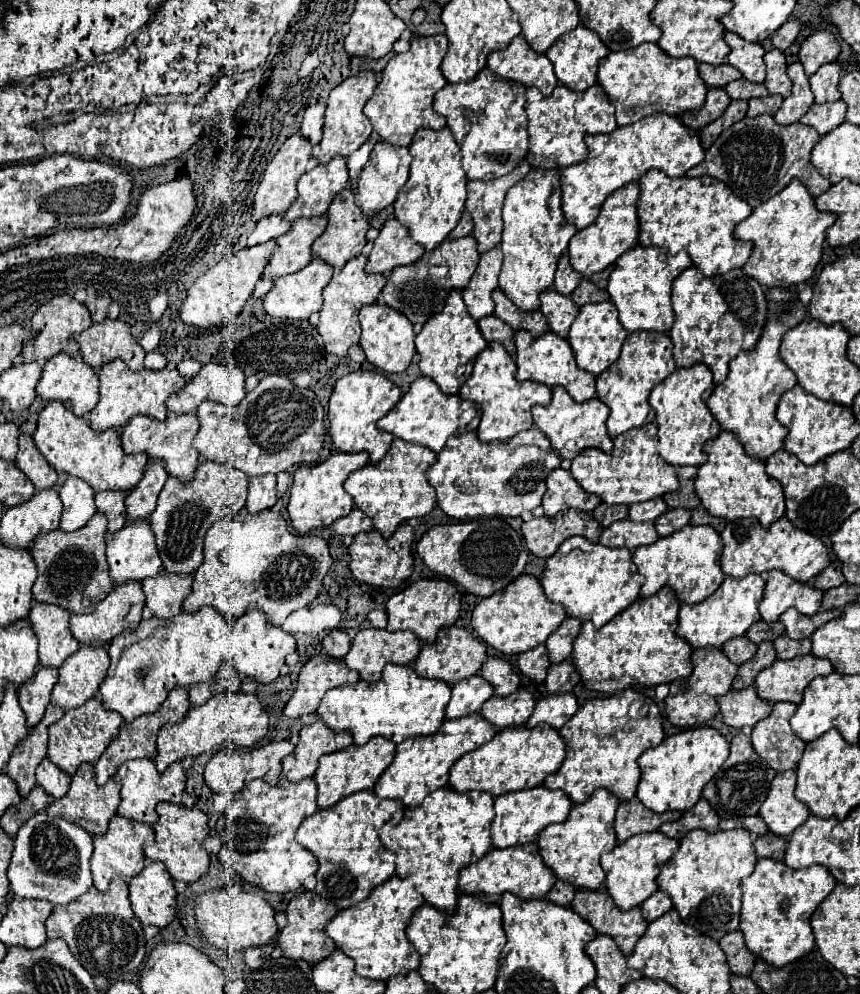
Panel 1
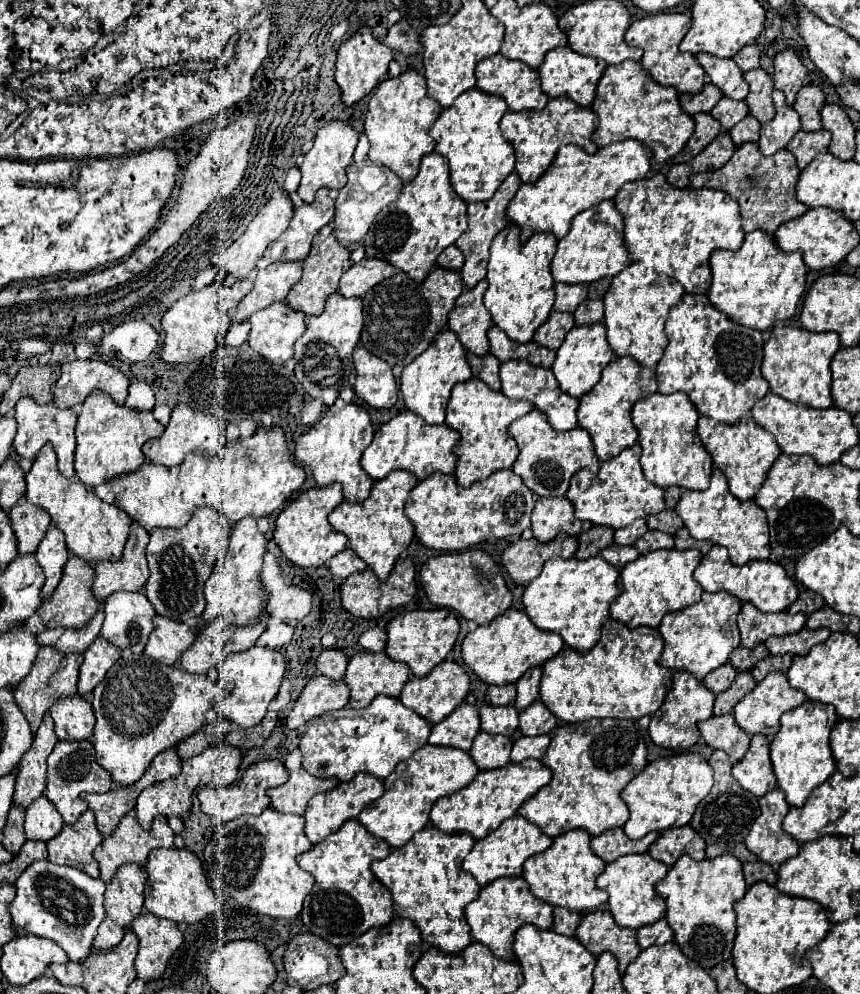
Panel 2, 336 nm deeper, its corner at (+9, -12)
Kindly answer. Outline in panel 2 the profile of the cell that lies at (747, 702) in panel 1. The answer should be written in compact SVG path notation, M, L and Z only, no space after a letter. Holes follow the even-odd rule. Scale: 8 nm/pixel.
M732 714L712 716L704 722L700 722L698 730L700 730L704 742L714 750L716 748L724 750L732 764L736 764L748 752L750 736L746 732L742 732L742 728L736 724Z

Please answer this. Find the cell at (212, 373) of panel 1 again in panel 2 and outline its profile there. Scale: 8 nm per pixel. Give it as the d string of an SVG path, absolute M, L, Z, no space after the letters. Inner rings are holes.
M178 404L172 410L172 418L170 418L170 424L166 426L164 434L160 438L152 438L144 444L144 456L152 464L174 468L174 466L180 466L184 456L190 452L202 452L202 456L214 456L214 452L218 452L218 448L224 448L224 424L218 418L214 418L212 414L192 410L186 404Z

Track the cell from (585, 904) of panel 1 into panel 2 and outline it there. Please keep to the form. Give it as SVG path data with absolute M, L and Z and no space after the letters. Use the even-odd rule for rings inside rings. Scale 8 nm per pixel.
M608 910L588 912L578 926L576 940L582 942L594 956L600 956L602 952L614 954L620 974L624 974L626 966L640 954L636 930L620 928Z

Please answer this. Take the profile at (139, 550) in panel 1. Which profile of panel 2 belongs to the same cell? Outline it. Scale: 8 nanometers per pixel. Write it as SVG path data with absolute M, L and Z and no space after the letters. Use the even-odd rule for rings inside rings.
M116 592L104 606L106 620L100 636L120 650L142 654L150 632L154 630L154 608L144 592Z

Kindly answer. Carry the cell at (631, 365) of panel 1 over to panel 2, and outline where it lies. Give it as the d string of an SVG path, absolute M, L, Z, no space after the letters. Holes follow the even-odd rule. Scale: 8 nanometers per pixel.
M612 358L610 364L602 370L600 382L580 398L578 424L584 430L588 430L600 462L610 460L612 456L618 456L624 448L630 448L636 442L638 432L632 424L630 410L640 398L654 394L656 388L658 384L652 368L638 366L638 362L632 358Z

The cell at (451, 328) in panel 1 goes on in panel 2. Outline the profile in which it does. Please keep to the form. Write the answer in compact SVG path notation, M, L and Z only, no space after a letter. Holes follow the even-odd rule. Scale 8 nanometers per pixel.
M444 330L438 336L434 336L426 352L422 352L414 362L404 366L404 372L400 378L400 390L408 410L422 416L428 424L442 424L452 386L458 382L466 382L470 378L472 378L472 370L466 362L464 346L460 344L454 332Z

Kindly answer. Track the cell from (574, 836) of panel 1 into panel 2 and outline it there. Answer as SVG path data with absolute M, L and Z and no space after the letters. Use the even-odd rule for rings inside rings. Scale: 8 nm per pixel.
M570 830L554 838L552 846L538 856L532 856L524 862L524 880L530 886L530 892L546 900L552 906L564 906L574 912L592 912L608 900L608 894L596 886L596 878L604 870L602 858L590 850L590 834L584 830Z

